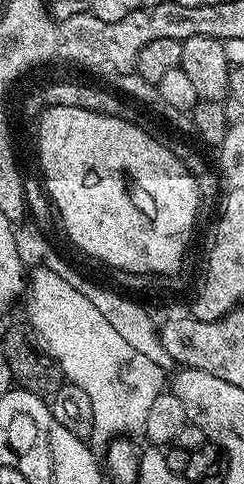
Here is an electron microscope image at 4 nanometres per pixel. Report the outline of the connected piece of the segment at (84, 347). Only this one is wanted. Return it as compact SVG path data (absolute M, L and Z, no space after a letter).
M34 268L26 275L26 298L27 318L31 321L29 330L39 349L59 367L64 379L76 385L77 388L81 388L93 404L90 441L96 447L103 448L115 438L142 435L143 425L149 416L149 408L153 405L153 400L157 400L157 396L164 393L164 370L157 364L153 364L153 360L147 359L142 352L136 352L112 328L109 320L105 320L105 316L97 312L97 307L86 296L81 296L81 292L76 292L67 281L59 279L54 272L49 272L49 268Z

